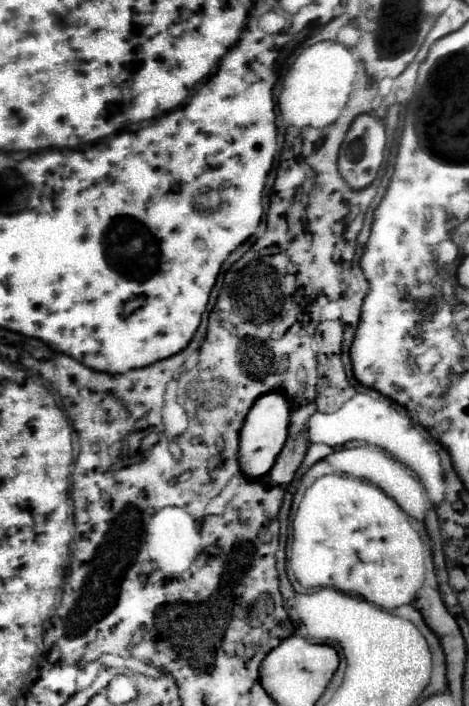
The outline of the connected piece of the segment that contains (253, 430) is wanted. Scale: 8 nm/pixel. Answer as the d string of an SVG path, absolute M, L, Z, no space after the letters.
M271 391L271 393L261 395L249 409L245 423L241 427L241 435L239 435L239 463L241 463L243 473L249 479L263 477L263 473L271 469L277 455L281 453L287 439L289 411L291 411L291 403L283 391Z

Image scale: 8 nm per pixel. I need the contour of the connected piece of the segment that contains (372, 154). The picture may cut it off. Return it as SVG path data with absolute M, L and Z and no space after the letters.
M365 113L357 115L355 121L351 123L349 131L345 133L345 139L339 149L339 173L341 177L353 187L353 189L363 189L367 187L375 177L377 171L383 163L383 153L385 153L385 127L381 119Z

